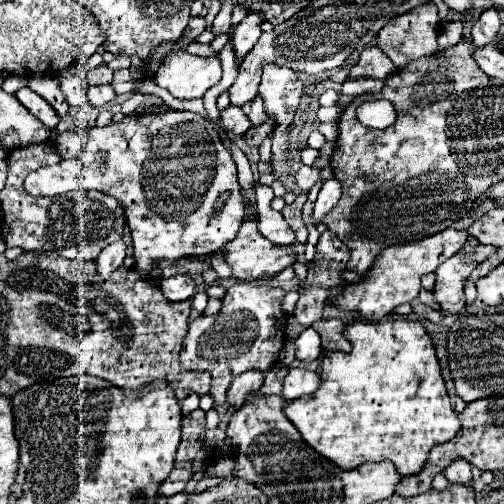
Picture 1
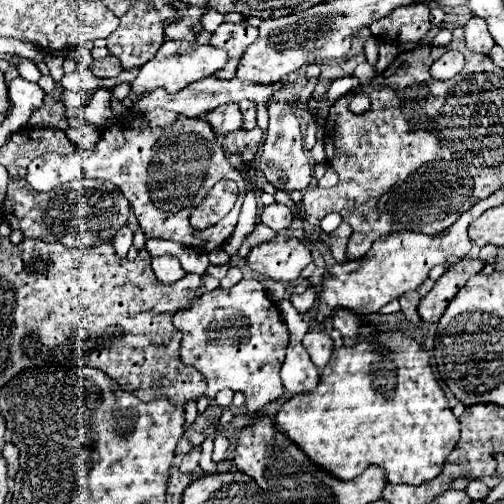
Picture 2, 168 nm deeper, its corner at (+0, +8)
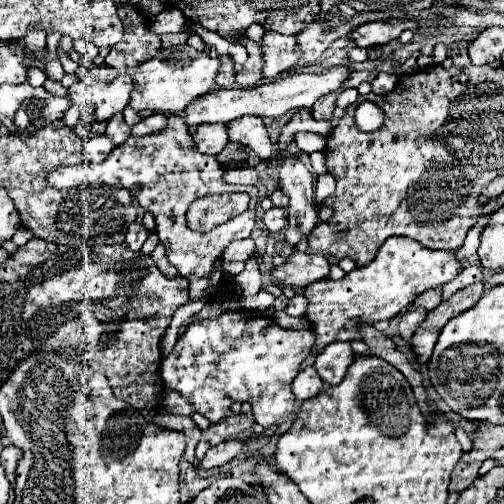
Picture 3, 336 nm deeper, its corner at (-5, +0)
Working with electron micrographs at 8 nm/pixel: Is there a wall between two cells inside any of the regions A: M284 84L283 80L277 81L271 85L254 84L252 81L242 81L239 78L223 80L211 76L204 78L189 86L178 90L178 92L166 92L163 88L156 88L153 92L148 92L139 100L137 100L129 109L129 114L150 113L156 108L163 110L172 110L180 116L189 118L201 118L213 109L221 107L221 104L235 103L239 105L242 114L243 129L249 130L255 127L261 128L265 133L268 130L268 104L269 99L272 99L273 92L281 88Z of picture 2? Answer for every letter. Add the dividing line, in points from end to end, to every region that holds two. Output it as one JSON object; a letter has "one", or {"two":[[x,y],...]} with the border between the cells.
{"A":{"two":[[237,104],[243,99],[248,99],[256,105],[258,126]]}}

